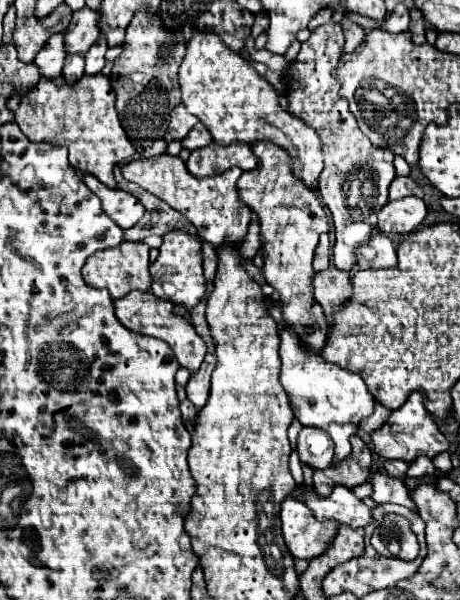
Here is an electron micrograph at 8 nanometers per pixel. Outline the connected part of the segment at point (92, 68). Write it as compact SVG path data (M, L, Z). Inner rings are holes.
M100 37L100 39L88 49L88 53L84 55L84 59L86 59L84 73L86 73L86 75L96 75L96 73L102 71L102 67L106 65L106 59L104 59L106 49L108 49L108 47L106 47L104 37Z

